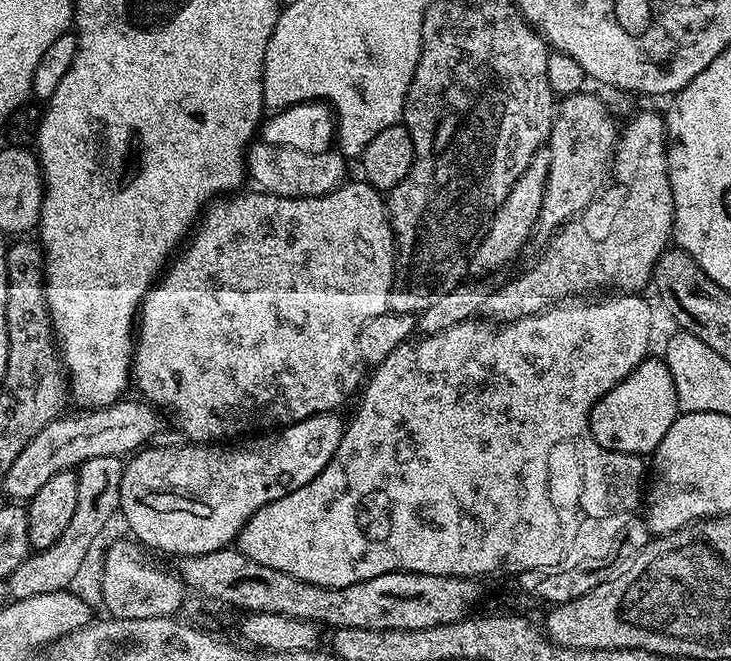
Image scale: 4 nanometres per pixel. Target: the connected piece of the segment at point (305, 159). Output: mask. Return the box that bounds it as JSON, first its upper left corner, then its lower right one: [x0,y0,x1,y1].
[246,139,349,198]

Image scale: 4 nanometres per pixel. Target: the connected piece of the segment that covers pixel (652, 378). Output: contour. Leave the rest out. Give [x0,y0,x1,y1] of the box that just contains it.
[588,358,676,457]

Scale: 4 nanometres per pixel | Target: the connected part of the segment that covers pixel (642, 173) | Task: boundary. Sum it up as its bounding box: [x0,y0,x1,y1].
[479,112,676,325]

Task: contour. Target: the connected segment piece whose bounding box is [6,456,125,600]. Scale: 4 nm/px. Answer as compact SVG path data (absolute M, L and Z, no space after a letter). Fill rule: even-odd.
M103 456L102 458L90 458L86 463L80 465L76 472L78 478L78 506L74 506L74 514L70 517L70 523L66 530L62 530L62 538L54 542L54 546L33 551L13 572L6 577L8 595L12 600L22 598L34 598L38 594L54 594L73 587L76 575L84 568L88 560L88 551L92 543L104 532L104 527L112 520L112 515L117 515L120 508L120 487L122 486L122 474L124 473L125 461L118 456Z

